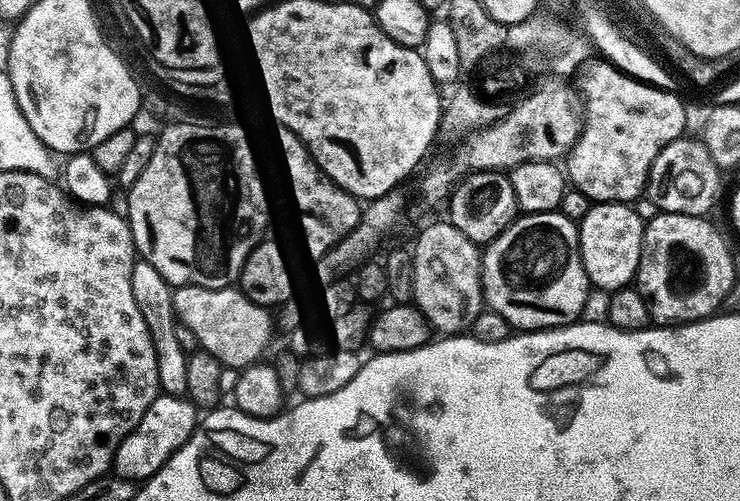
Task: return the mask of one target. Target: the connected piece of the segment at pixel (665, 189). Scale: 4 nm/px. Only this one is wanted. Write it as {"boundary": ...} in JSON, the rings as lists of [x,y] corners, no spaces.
{"boundary":[[[681,138],[670,142],[654,158],[648,171],[646,196],[652,199],[662,212],[690,214],[707,217],[708,211],[716,204],[716,195],[720,192],[721,169],[716,167],[714,158],[699,139]]]}

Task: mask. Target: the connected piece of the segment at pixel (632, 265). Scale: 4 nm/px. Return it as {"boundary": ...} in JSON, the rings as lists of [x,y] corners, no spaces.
{"boundary":[[[596,202],[589,213],[578,222],[580,230],[580,253],[582,266],[588,275],[589,285],[615,292],[621,286],[628,286],[636,278],[636,261],[642,258],[642,238],[645,222],[640,220],[633,205],[628,202]]]}

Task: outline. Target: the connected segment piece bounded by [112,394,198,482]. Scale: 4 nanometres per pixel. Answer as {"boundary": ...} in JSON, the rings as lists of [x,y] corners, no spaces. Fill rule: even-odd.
{"boundary":[[[161,394],[142,414],[138,426],[126,434],[112,459],[115,475],[143,482],[151,478],[164,463],[192,437],[198,423],[198,409],[191,400],[180,394]],[[197,415],[197,416],[196,416]]]}

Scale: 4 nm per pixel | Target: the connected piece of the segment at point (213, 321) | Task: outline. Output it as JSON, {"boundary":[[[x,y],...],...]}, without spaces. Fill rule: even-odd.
{"boundary":[[[182,286],[172,293],[172,308],[179,323],[194,334],[203,351],[214,354],[221,366],[226,368],[248,368],[257,363],[268,348],[272,336],[274,316],[269,309],[246,298],[239,287],[203,288]]]}

